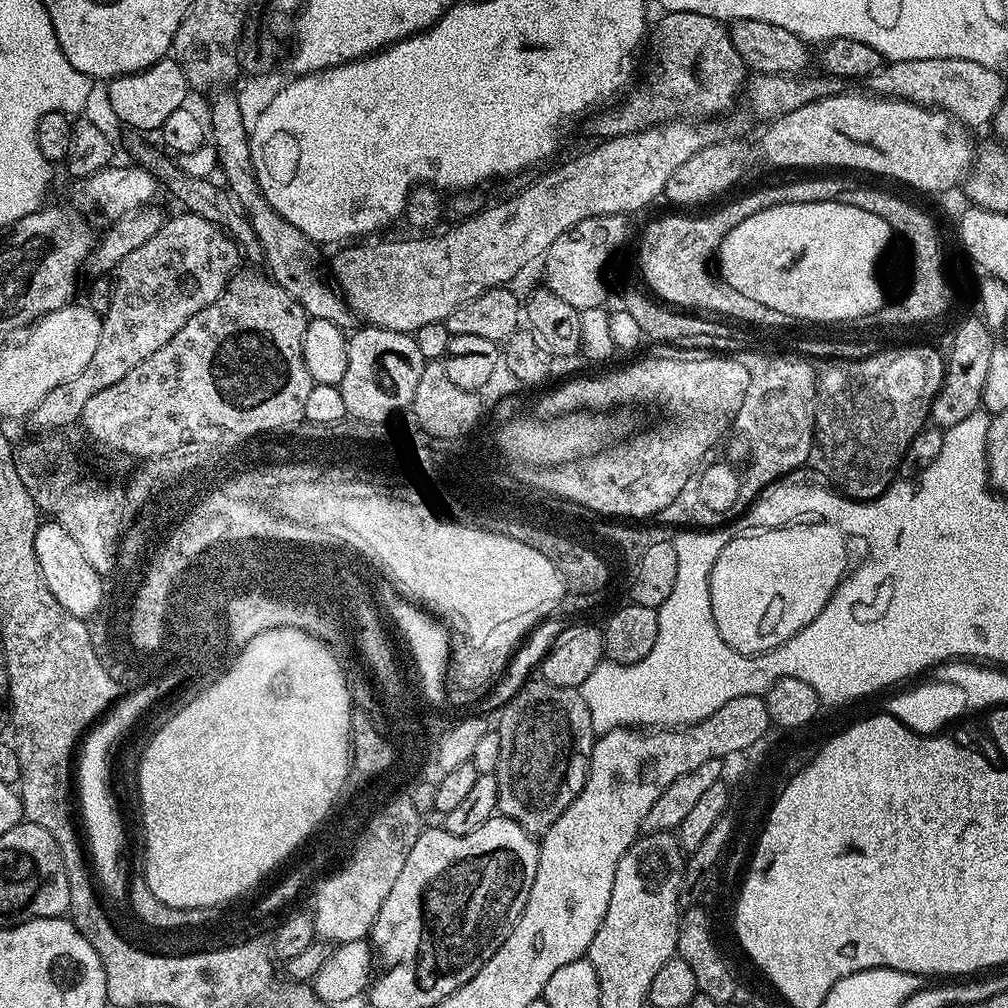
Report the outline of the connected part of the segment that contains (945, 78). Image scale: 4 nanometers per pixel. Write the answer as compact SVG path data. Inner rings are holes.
M924 58L922 60L894 60L885 63L870 77L871 91L878 96L891 96L898 100L909 100L924 108L935 108L959 120L969 129L977 130L991 121L1005 103L1004 80L995 68L982 66L982 62L966 62L966 58Z

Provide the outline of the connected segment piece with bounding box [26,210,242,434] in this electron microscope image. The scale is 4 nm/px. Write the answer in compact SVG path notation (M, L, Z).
M184 210L180 214L181 216L172 217L169 215L152 238L147 239L138 250L132 250L126 258L122 258L120 265L115 268L110 306L100 321L94 358L86 362L82 374L54 386L54 390L50 390L50 394L46 394L46 398L42 398L42 402L27 417L27 424L40 430L39 433L51 434L55 428L68 428L75 420L77 423L84 415L86 402L90 402L94 394L122 382L122 378L126 378L126 374L130 374L130 370L134 370L138 362L146 362L146 358L150 358L154 350L162 350L162 346L166 346L166 342L170 342L170 338L174 338L174 334L178 334L178 330L182 330L182 326L186 326L186 322L194 318L198 310L210 306L210 302L223 294L229 280L236 275L241 267L240 260L242 261L237 241L214 222L207 221L196 213Z

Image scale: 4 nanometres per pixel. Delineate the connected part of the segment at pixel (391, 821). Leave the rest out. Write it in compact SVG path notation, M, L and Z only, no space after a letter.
M401 798L392 810L376 820L372 829L368 828L366 839L353 850L353 857L343 865L344 876L328 875L324 879L317 910L311 913L312 925L321 941L335 946L365 939L371 933L378 910L382 910L382 902L386 902L390 895L390 889L406 863L406 854L410 854L414 842L418 842L421 831L421 813L416 812L406 798Z

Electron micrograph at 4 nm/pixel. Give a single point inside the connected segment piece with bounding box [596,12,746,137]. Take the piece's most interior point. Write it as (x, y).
(696, 71)

